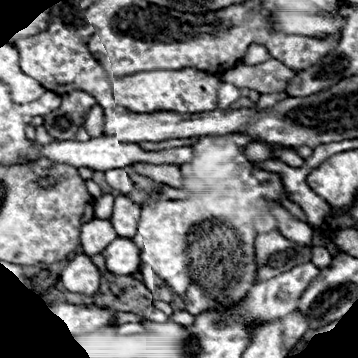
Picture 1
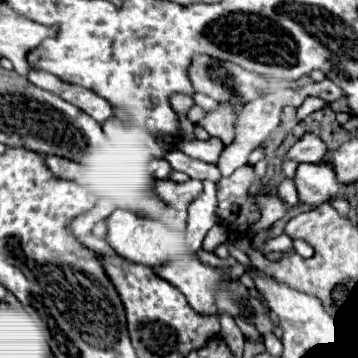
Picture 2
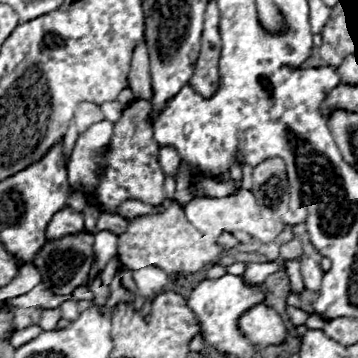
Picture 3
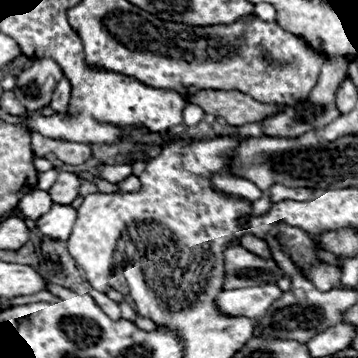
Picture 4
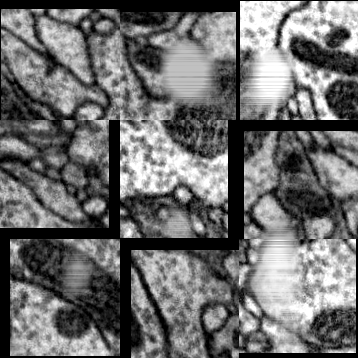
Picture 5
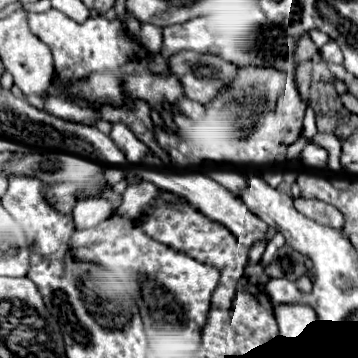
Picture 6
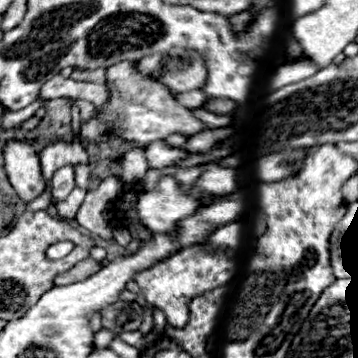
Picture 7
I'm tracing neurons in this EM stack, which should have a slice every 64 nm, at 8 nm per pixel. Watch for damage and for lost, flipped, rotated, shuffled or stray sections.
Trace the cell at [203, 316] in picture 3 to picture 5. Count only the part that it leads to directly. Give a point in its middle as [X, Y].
[268, 213]

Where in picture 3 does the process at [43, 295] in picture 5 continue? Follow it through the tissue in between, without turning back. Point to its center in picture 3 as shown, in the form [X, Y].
[80, 53]

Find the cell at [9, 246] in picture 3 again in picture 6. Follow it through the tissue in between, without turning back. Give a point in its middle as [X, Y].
[174, 298]

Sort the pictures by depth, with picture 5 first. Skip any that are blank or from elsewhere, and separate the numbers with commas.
5, 4, 1, 6, 7, 2, 3

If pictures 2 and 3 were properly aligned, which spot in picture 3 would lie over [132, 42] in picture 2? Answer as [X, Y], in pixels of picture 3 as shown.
[276, 86]

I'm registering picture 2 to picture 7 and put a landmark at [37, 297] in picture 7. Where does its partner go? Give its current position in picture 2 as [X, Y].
[320, 303]

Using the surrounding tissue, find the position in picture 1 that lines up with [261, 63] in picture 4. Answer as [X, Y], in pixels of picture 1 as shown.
[282, 28]

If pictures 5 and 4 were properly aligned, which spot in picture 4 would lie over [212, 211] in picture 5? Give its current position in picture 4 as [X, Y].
[92, 180]

